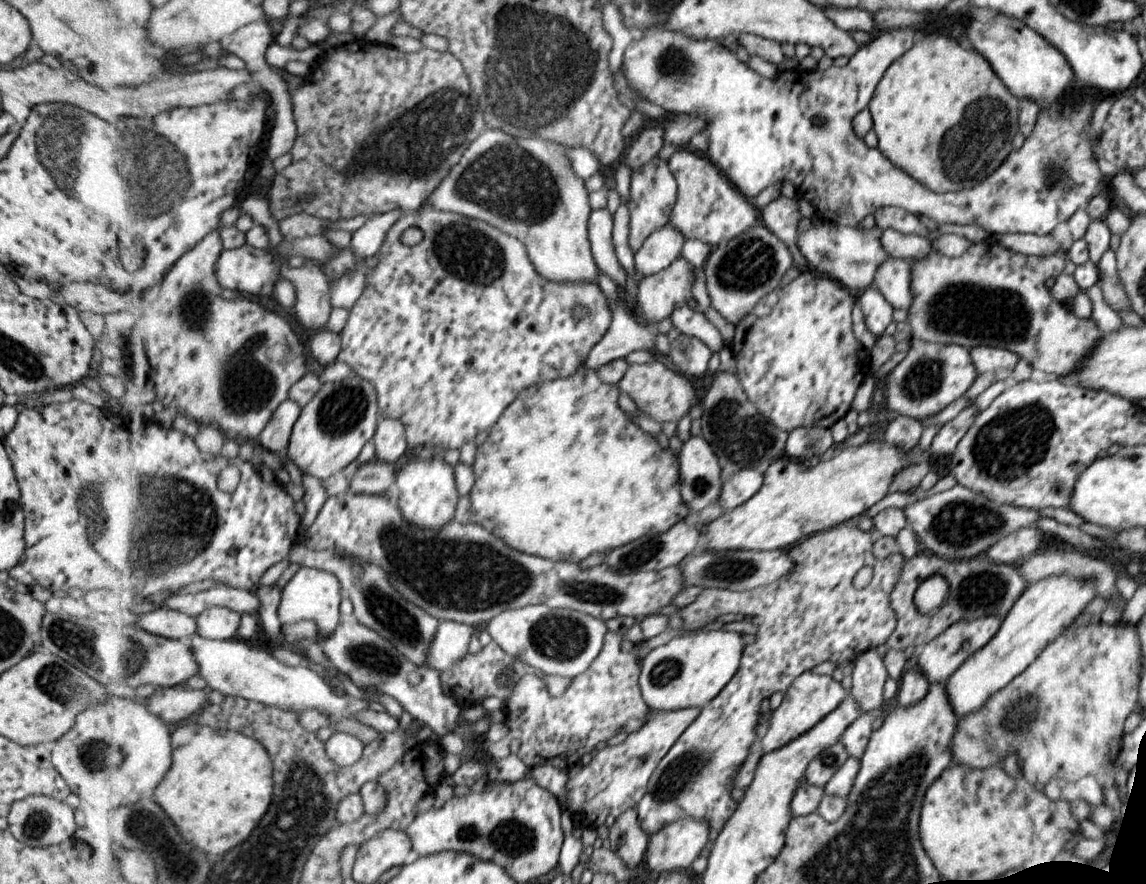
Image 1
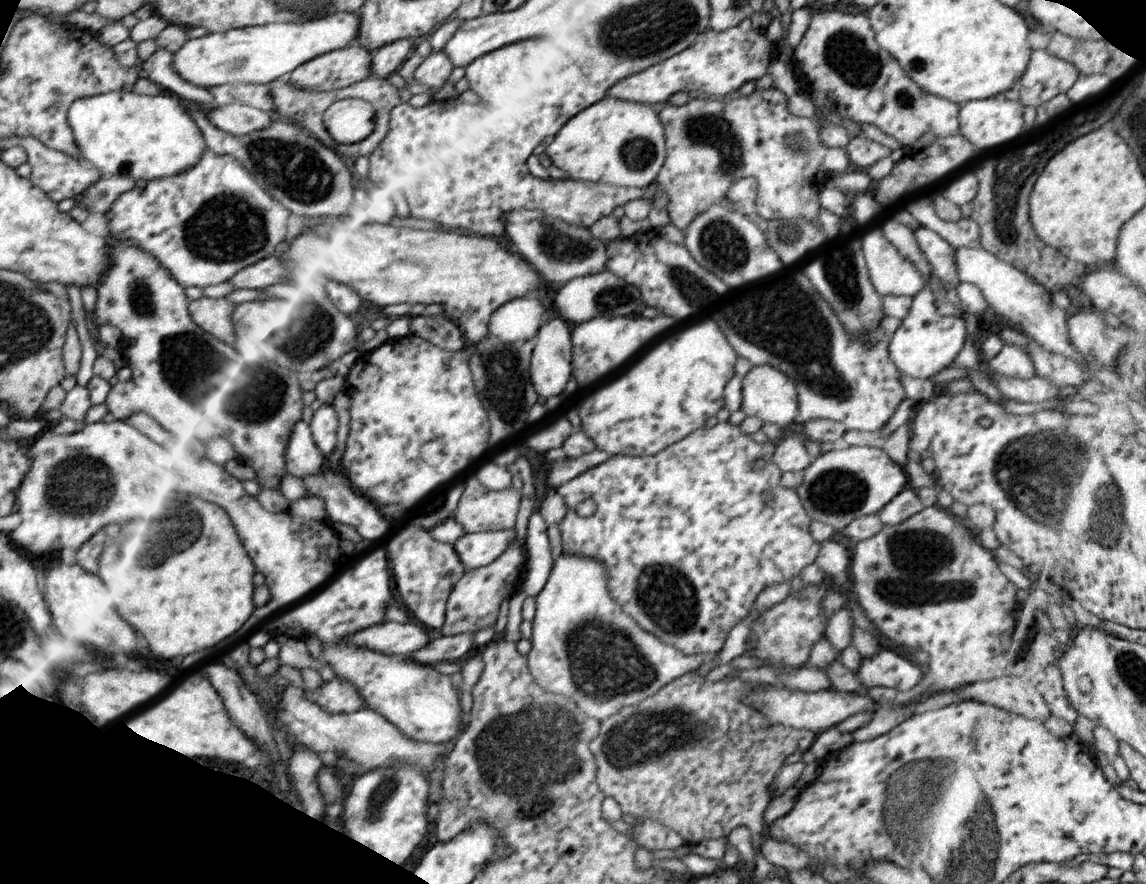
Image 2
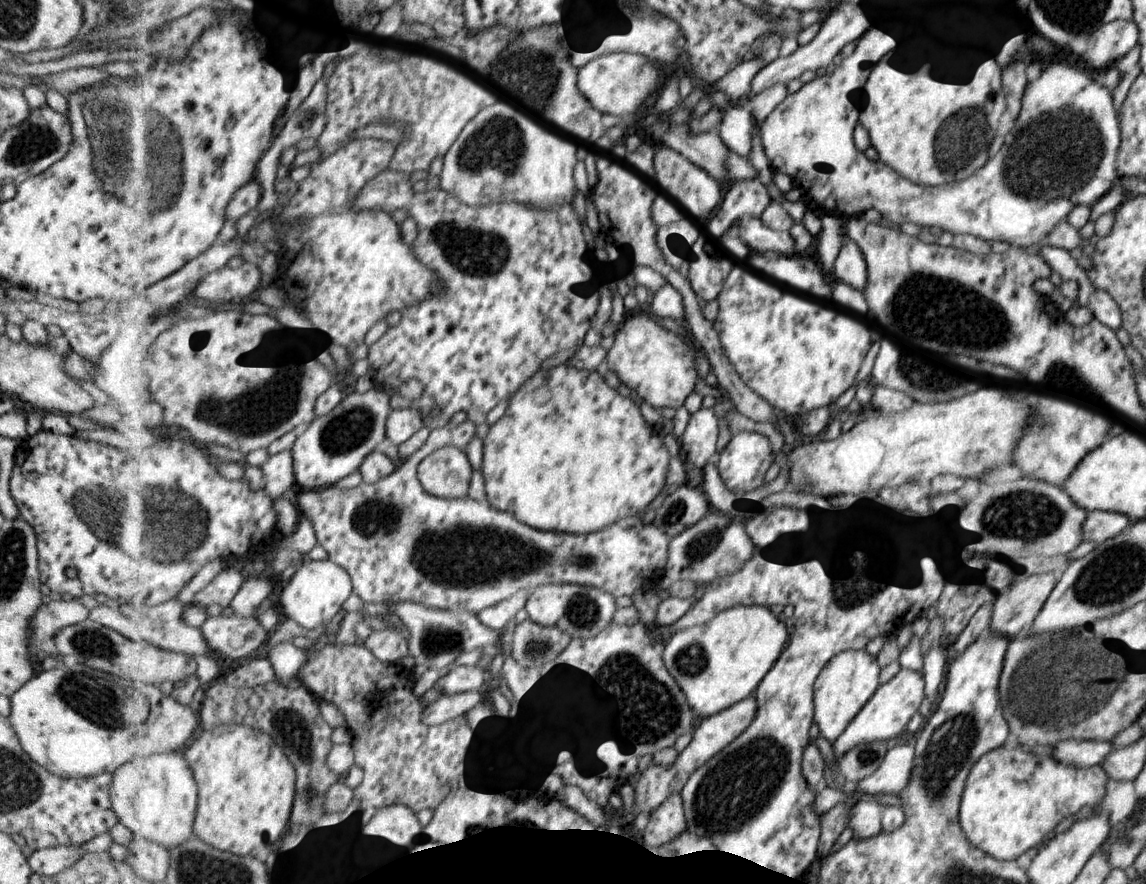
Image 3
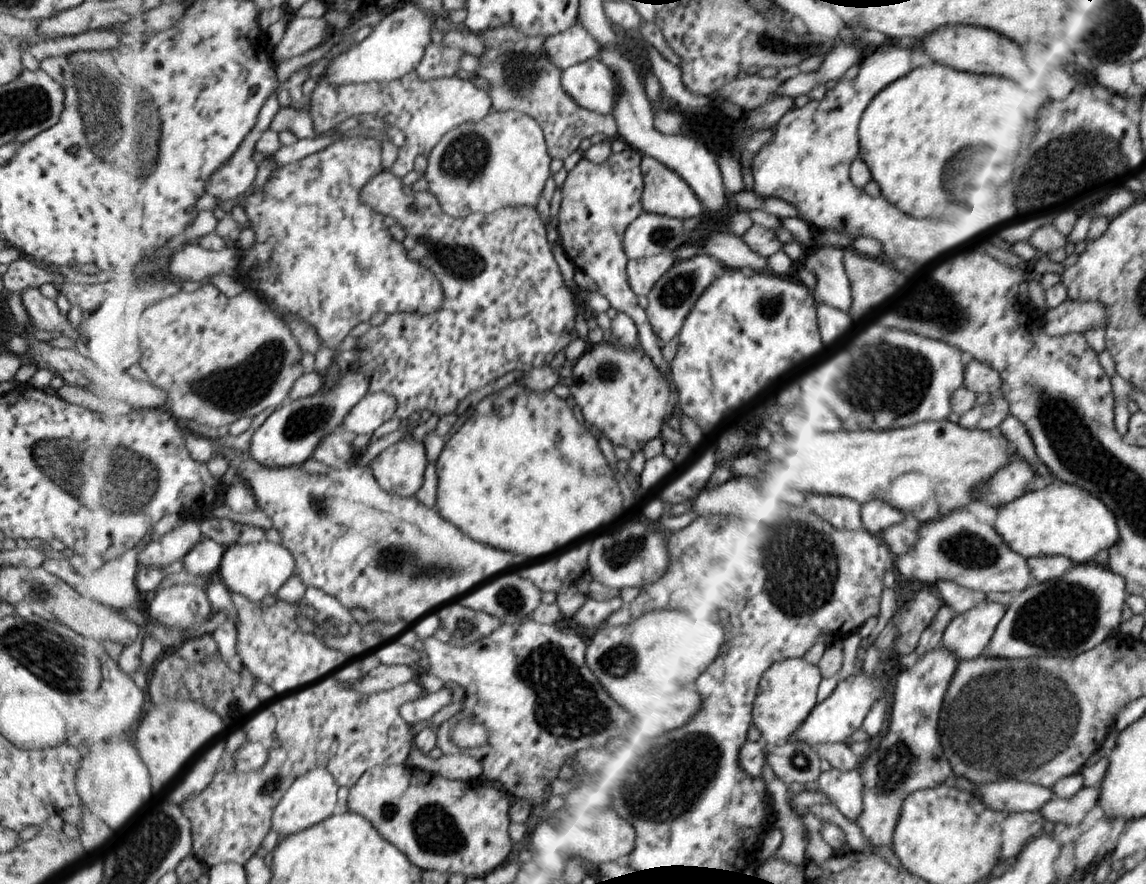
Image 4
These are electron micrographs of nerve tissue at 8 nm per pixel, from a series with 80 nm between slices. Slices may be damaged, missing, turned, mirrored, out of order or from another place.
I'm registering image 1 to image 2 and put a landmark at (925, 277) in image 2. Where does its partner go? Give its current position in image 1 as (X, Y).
(332, 661)

